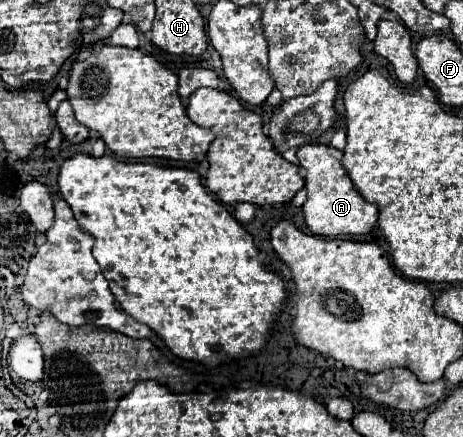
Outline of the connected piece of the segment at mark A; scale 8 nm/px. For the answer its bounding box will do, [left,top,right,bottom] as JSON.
[296,144,378,236]

